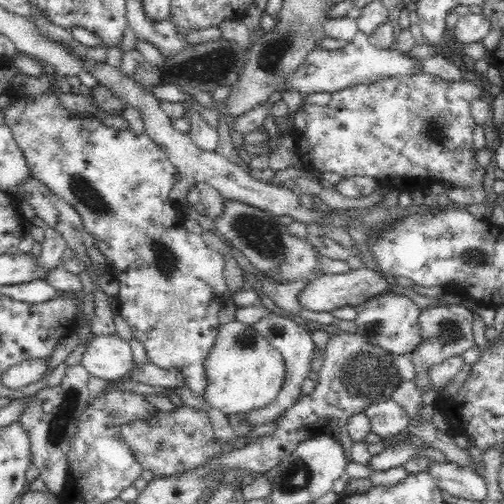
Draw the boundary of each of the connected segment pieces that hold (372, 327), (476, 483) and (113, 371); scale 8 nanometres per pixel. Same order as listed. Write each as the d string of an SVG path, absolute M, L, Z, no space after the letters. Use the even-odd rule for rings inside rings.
M382 292L379 295L373 295L355 308L357 333L370 345L384 349L392 356L400 357L402 354L414 352L418 348L418 344L422 342L420 325L418 325L421 309L405 295Z
M432 462L426 471L430 472L438 488L447 490L452 496L479 503L486 501L488 488L480 472L452 462L445 464Z
M101 335L88 342L81 364L89 376L110 382L126 376L132 362L129 342L117 335Z

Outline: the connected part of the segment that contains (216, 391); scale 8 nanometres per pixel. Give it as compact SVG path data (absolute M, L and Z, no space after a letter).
M232 320L232 322L221 324L214 347L204 359L204 377L208 384L201 396L210 408L219 410L226 417L230 414L245 414L270 404L280 392L285 374L285 365L280 352L273 348L272 344L269 344L268 340L252 325Z

